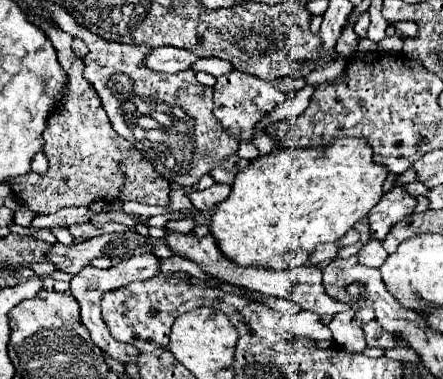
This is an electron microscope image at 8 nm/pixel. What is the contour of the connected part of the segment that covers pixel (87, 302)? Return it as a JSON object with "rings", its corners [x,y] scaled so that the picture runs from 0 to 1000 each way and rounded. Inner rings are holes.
{"rings":[[[321,668],[321,673],[302,673],[302,678],[266,694],[266,699],[257,699],[257,704],[239,710],[239,715],[212,710],[212,704],[190,704],[190,710],[158,741],[158,773],[163,773],[163,778],[172,784],[172,794],[181,799],[185,852],[190,852],[194,868],[203,873],[208,900],[212,900],[230,926],[239,926],[248,942],[266,947],[271,958],[302,958],[302,947],[312,942],[312,921],[307,921],[307,916],[293,916],[293,910],[284,910],[284,905],[271,905],[271,900],[262,900],[262,894],[248,889],[248,879],[244,879],[244,868],[235,863],[235,847],[230,847],[230,836],[226,836],[226,794],[230,794],[230,778],[235,778],[239,768],[257,768],[257,763],[266,763],[266,757],[284,757],[284,752],[293,752],[293,747],[302,747],[302,741],[343,736],[343,726],[357,726],[357,694],[361,694],[361,683],[348,678],[343,668]]]}

